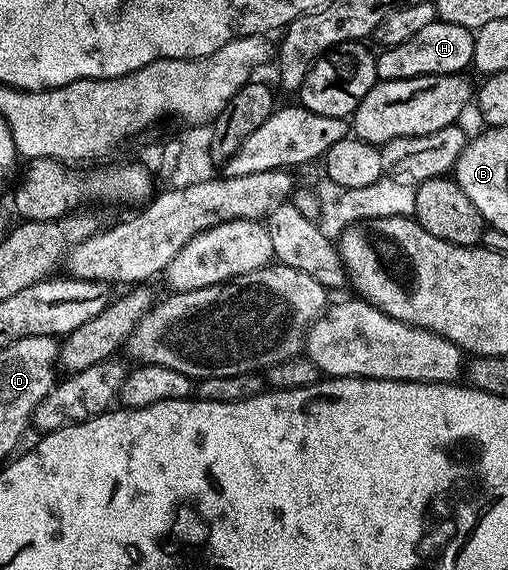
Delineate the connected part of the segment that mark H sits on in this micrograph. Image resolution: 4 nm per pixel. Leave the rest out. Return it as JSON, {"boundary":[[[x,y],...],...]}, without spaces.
{"boundary":[[[436,20],[429,27],[417,31],[413,39],[405,39],[400,45],[389,45],[375,58],[375,75],[378,80],[413,79],[425,75],[441,75],[442,73],[463,73],[466,65],[475,60],[475,33],[465,27],[457,27],[457,23],[445,23]]]}

